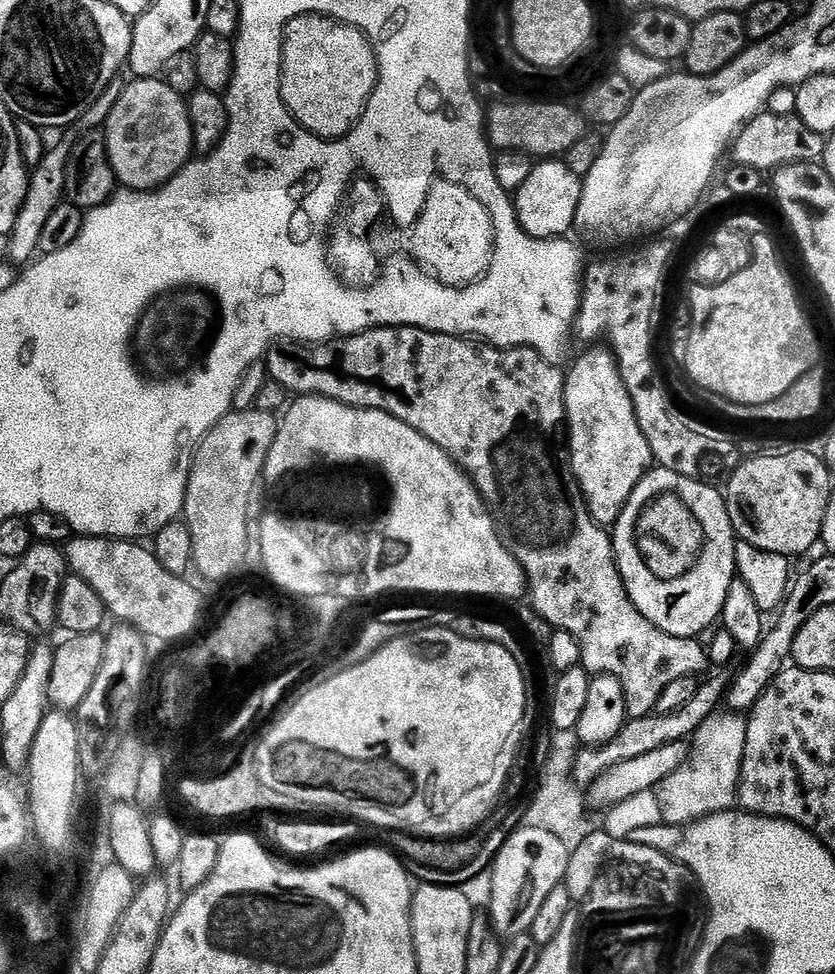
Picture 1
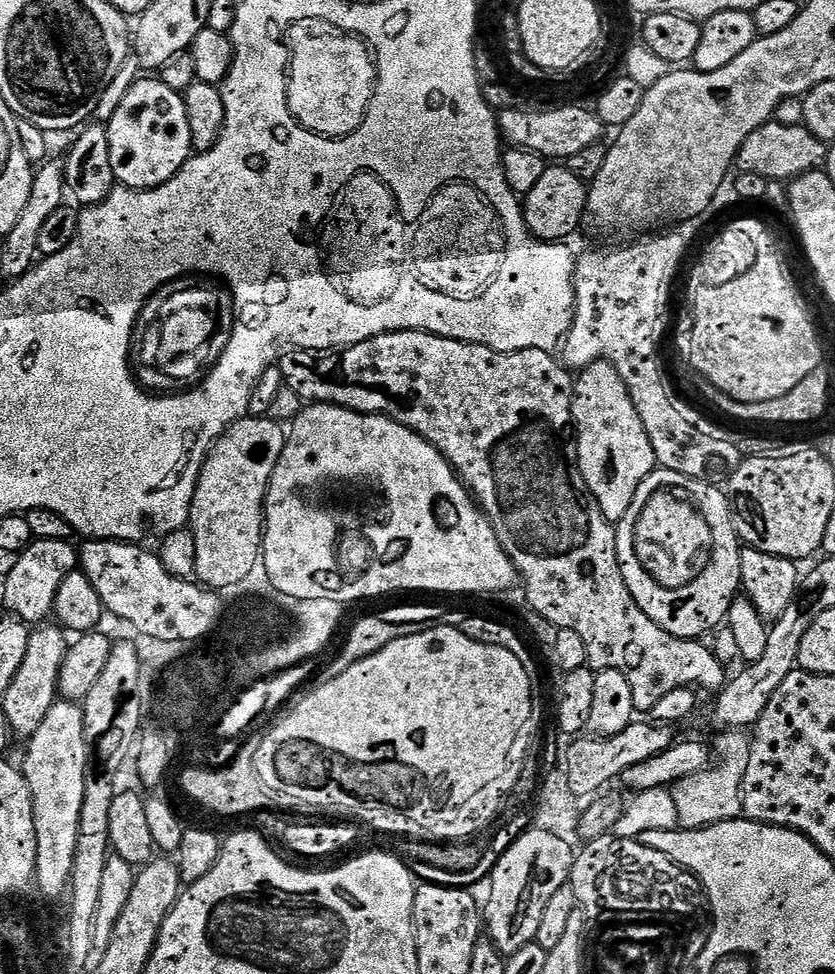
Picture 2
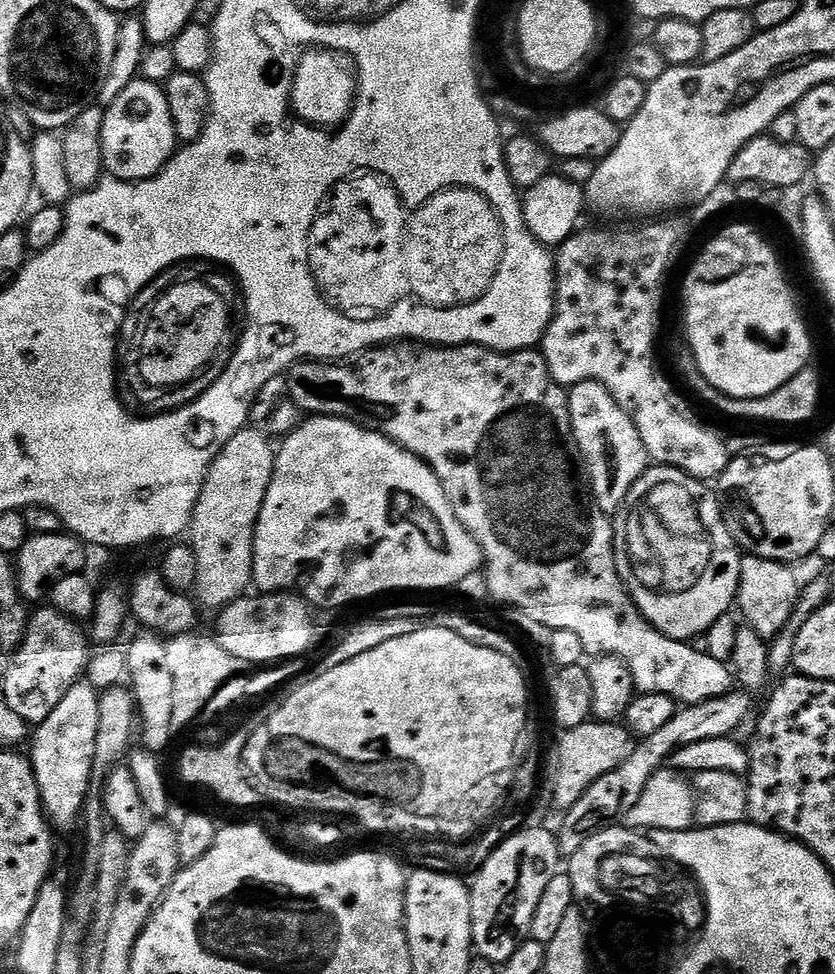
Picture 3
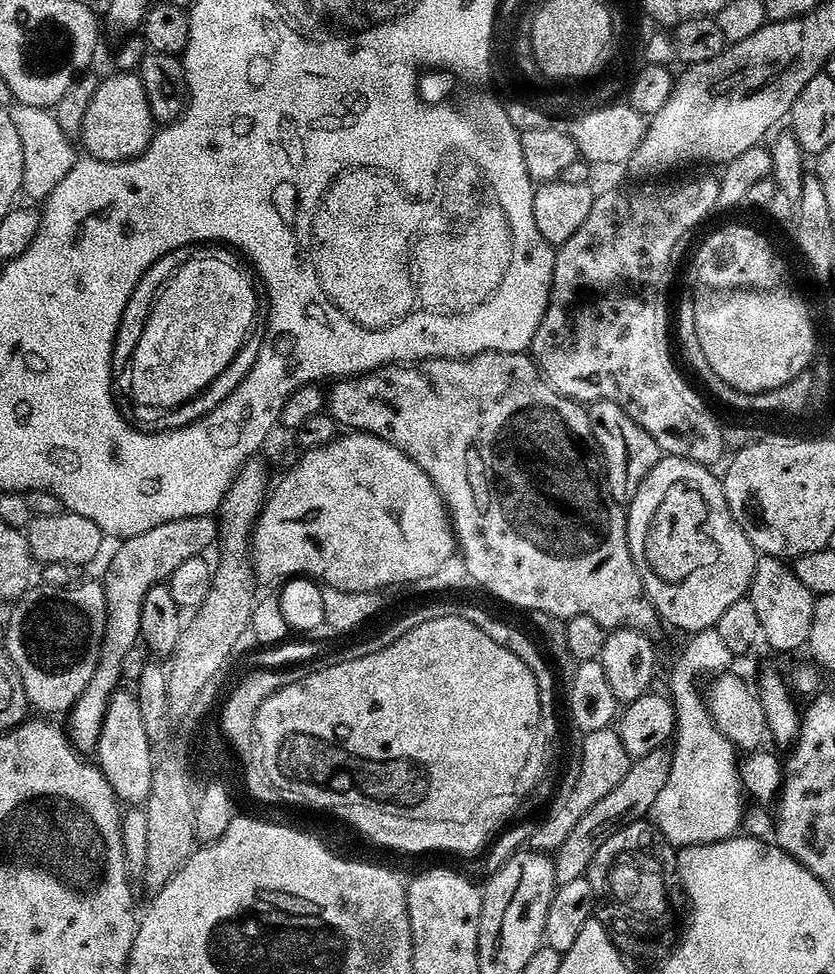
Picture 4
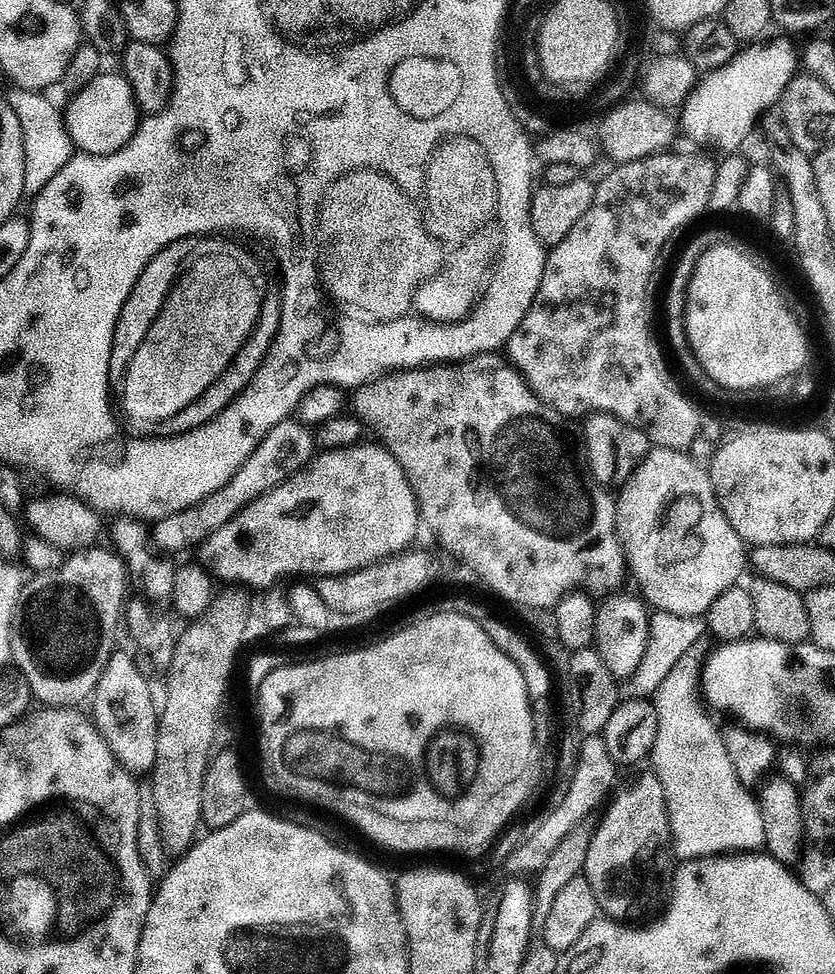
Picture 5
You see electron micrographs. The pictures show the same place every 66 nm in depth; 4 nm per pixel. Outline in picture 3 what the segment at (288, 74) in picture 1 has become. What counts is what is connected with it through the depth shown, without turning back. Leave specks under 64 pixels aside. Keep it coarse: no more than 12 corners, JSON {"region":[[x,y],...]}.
{"region":[[339,53],[301,55],[290,87],[297,119],[329,128],[353,106]]}

